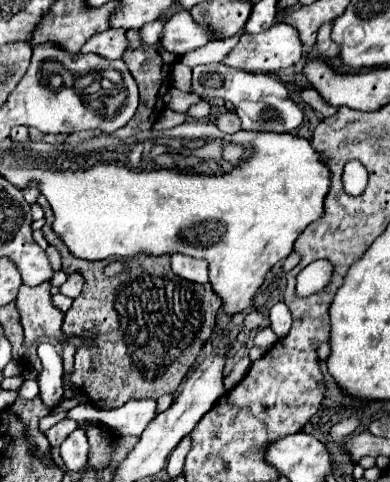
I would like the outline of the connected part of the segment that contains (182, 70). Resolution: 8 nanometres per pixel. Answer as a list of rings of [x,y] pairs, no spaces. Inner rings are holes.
[[[175,62],[170,70],[172,85],[184,92],[192,92],[192,69],[181,62]]]

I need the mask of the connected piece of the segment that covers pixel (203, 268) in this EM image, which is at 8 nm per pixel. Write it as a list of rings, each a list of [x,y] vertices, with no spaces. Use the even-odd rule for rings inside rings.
[[[184,254],[172,256],[172,272],[184,280],[206,284],[208,282],[208,264],[198,258],[190,258]]]

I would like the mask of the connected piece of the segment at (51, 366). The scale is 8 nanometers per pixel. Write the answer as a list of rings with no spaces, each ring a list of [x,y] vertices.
[[[40,342],[38,358],[42,362],[42,370],[36,378],[40,386],[40,398],[46,406],[56,406],[62,398],[62,356],[52,342]]]

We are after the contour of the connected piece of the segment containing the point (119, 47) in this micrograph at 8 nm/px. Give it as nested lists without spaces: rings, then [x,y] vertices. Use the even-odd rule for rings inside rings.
[[[104,30],[96,36],[92,36],[82,48],[80,48],[80,54],[98,54],[102,58],[108,58],[108,60],[116,60],[124,54],[124,32],[114,30]]]

